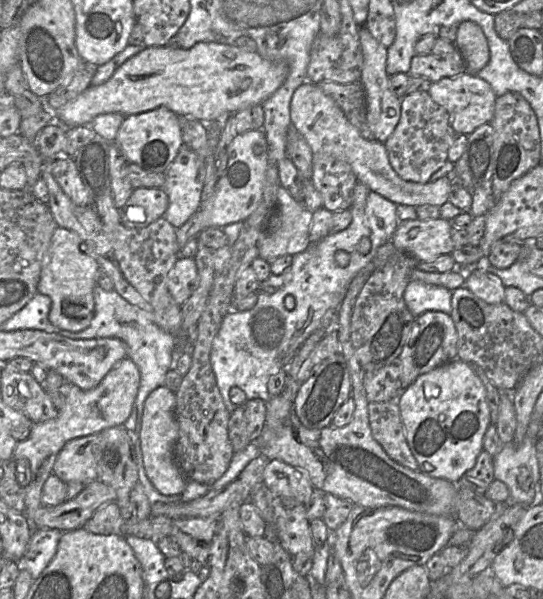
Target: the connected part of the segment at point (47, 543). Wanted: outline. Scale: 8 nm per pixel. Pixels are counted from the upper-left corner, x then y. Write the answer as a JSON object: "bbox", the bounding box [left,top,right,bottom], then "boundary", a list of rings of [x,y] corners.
{"bbox":[16,529,62,580],"boundary":[[[35,529],[25,554],[16,562],[19,570],[27,570],[33,580],[37,579],[55,556],[62,534],[59,529]]]}

